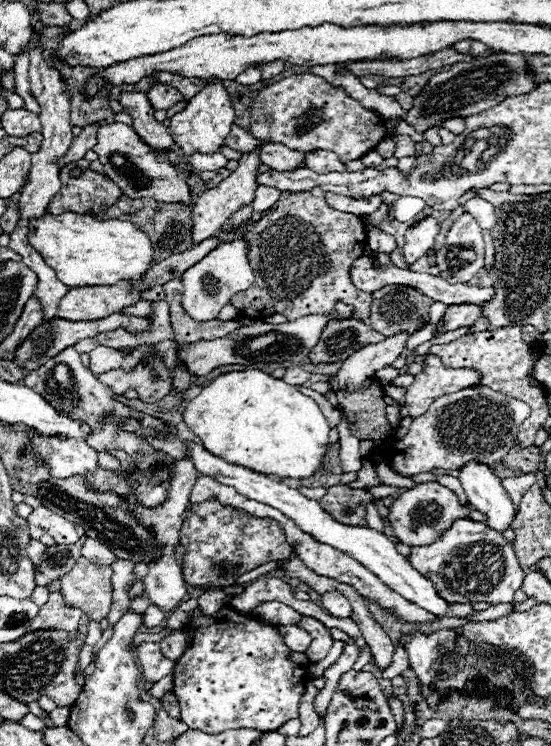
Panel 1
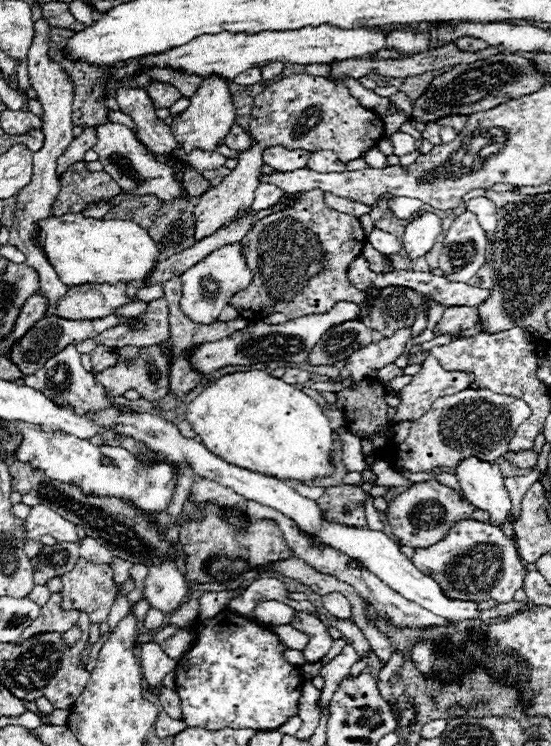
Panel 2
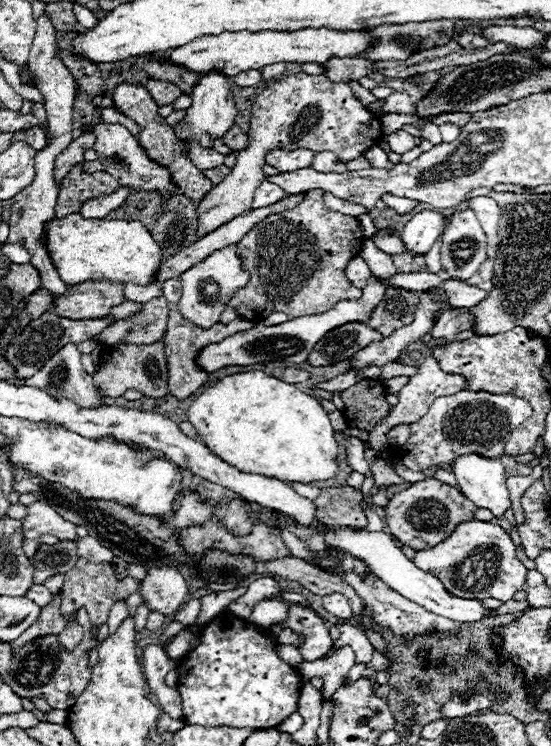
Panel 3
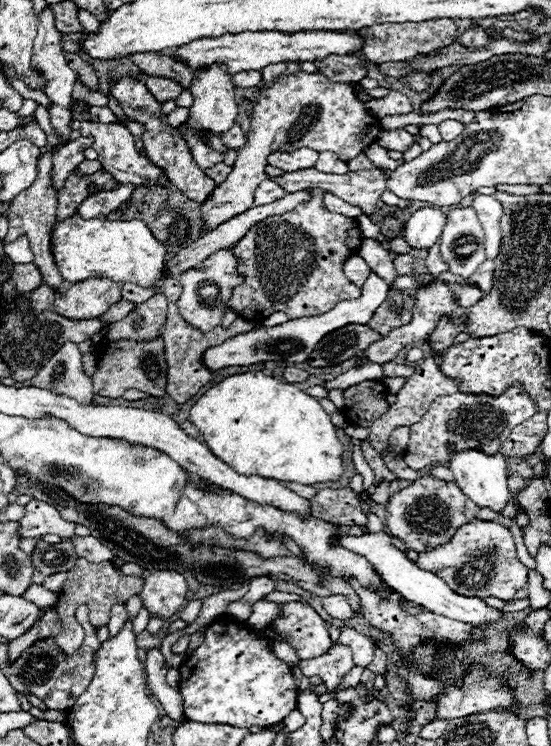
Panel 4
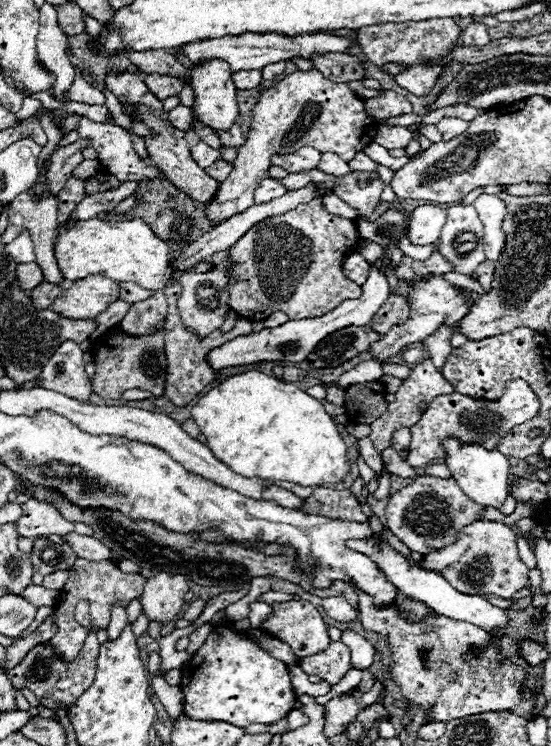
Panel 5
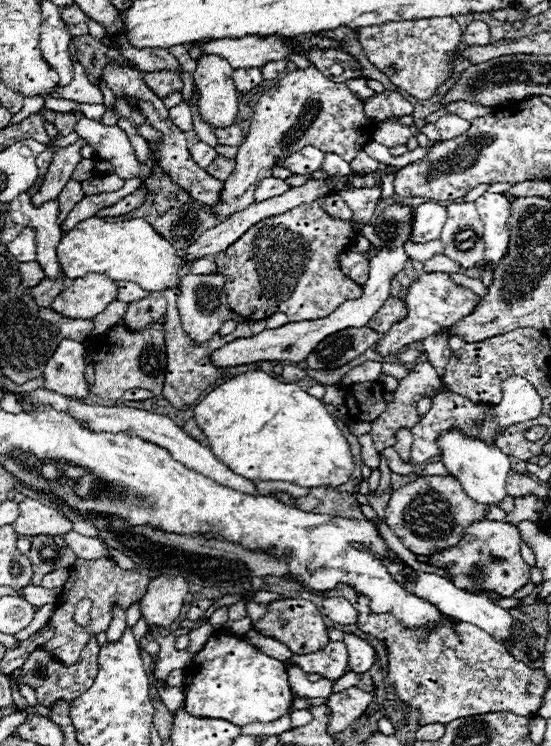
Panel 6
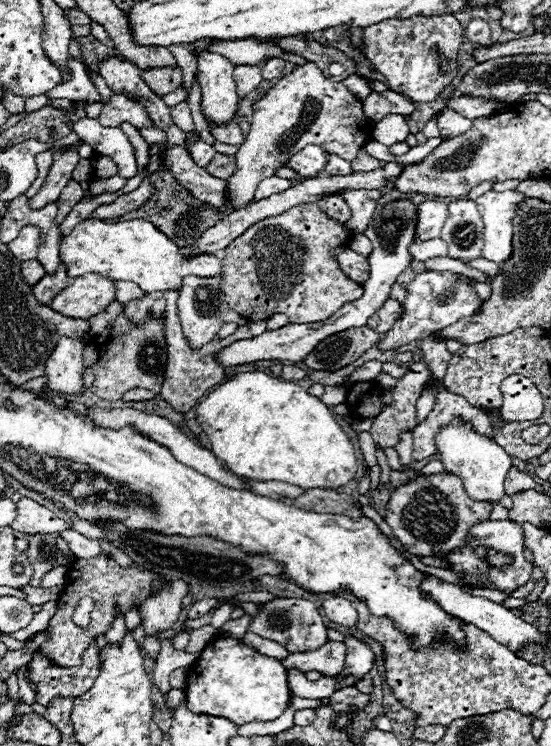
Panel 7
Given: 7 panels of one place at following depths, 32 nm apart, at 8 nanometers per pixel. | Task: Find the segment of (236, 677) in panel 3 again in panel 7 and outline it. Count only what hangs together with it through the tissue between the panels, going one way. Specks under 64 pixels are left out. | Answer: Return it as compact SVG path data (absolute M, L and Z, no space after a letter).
M216 634L202 650L186 674L186 704L194 714L208 714L228 718L242 726L248 722L270 722L282 716L288 708L292 692L286 680L286 668L280 660L260 654L236 638Z

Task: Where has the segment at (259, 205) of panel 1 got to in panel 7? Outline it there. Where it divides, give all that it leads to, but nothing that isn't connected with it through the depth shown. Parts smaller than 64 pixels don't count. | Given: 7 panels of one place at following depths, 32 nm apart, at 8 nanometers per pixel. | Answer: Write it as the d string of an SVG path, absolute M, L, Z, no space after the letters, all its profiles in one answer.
M270 176L270 178L264 178L264 180L258 184L254 198L256 198L256 200L270 198L272 194L280 194L280 192L288 190L290 186L292 186L290 180L286 180L286 178L278 178L278 176Z

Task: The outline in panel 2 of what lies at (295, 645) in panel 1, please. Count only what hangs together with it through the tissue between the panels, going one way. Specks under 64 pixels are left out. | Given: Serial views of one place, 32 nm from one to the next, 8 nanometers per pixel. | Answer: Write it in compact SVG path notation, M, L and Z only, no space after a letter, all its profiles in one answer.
M274 626L274 632L280 636L280 640L292 648L292 650L304 650L308 644L308 636L292 626Z

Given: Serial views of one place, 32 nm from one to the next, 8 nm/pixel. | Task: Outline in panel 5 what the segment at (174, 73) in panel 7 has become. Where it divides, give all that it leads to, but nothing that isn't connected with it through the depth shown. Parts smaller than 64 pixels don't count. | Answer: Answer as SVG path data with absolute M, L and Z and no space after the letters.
M148 74L144 76L144 84L148 84L150 92L156 94L158 100L166 100L170 96L178 96L182 90L182 82L172 76L160 76L160 74Z

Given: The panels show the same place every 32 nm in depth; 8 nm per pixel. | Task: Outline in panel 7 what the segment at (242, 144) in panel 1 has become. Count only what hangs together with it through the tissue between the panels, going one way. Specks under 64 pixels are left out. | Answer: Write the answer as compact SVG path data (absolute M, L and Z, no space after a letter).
M228 124L228 126L214 126L212 128L212 134L218 142L222 144L234 144L234 146L240 146L244 142L244 134L240 130L238 124Z

